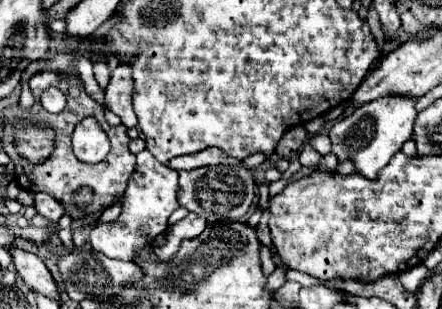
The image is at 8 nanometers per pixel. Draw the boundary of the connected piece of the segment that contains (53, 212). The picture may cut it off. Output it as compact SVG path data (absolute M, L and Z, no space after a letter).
M37 193L33 207L35 207L35 211L39 215L43 215L49 221L57 221L63 215L61 203L59 201L53 201L53 197L49 197L47 193Z

